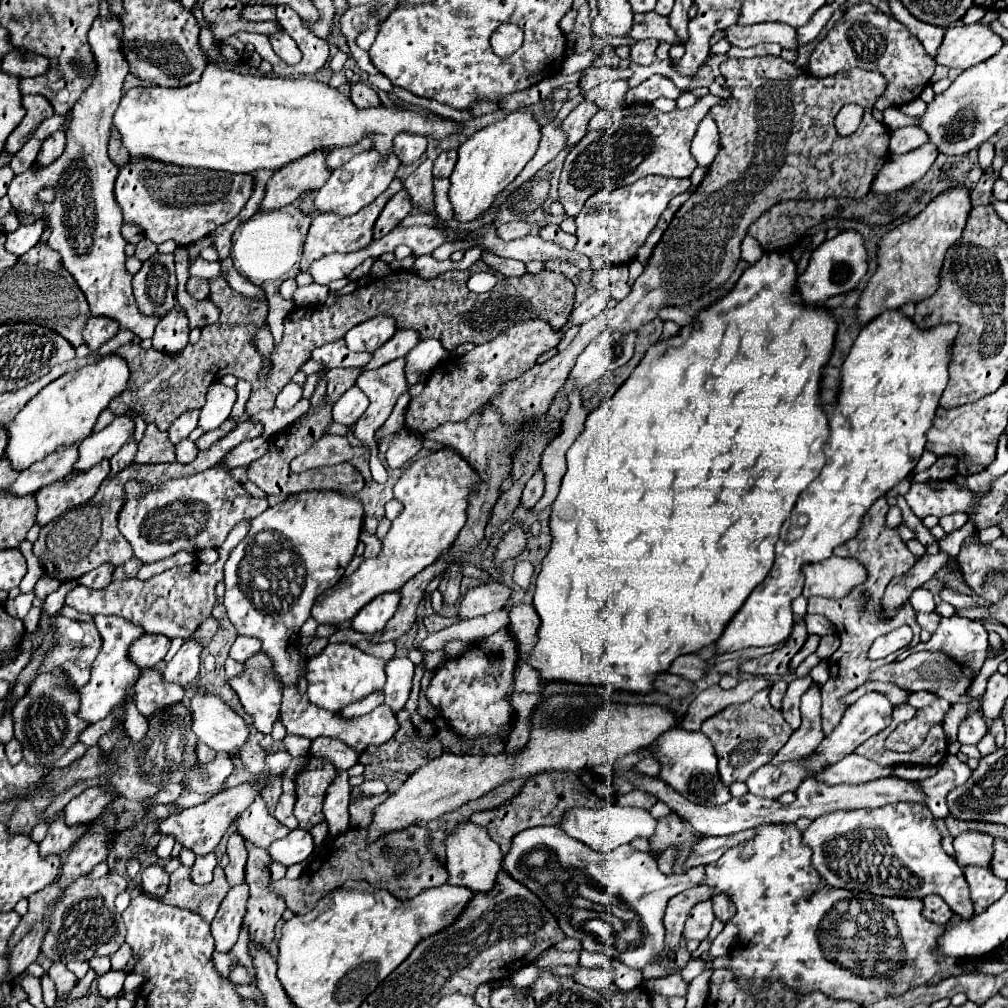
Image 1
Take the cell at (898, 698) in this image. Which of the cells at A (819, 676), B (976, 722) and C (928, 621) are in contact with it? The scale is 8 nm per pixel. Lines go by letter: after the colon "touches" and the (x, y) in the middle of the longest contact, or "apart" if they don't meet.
A: apart
B: apart
C: apart

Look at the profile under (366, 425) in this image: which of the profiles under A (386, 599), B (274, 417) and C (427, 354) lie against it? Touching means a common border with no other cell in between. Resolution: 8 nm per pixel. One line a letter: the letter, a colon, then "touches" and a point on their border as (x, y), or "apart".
A: apart
B: apart
C: touches (405, 373)

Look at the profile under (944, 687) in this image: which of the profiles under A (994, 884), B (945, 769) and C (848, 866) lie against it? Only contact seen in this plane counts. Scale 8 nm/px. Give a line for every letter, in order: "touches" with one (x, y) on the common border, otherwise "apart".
A: apart
B: apart
C: apart

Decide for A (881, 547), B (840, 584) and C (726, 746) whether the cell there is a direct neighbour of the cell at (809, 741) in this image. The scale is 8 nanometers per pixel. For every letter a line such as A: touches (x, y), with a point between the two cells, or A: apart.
A: touches (821, 710)
B: apart
C: touches (782, 747)

